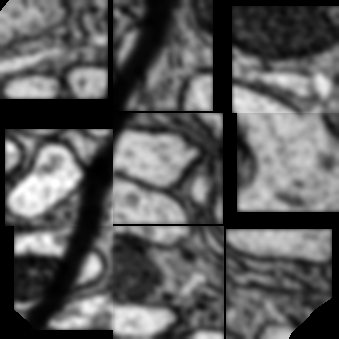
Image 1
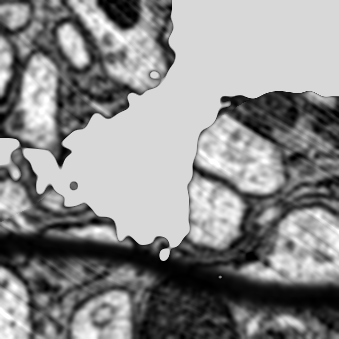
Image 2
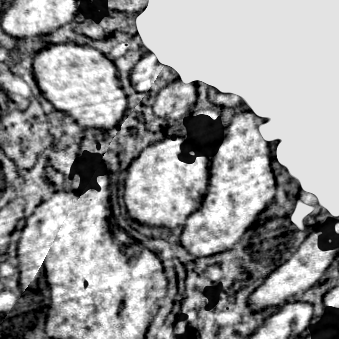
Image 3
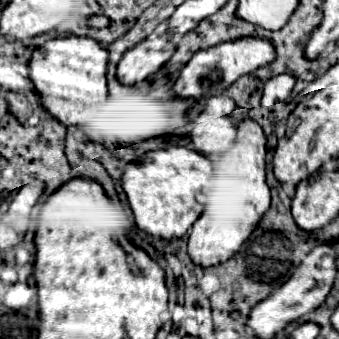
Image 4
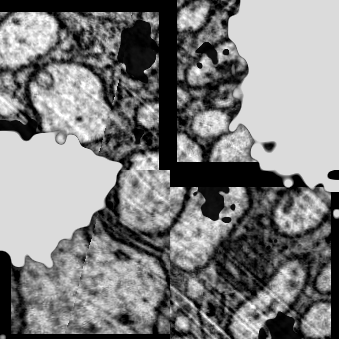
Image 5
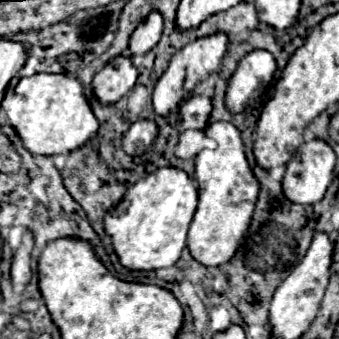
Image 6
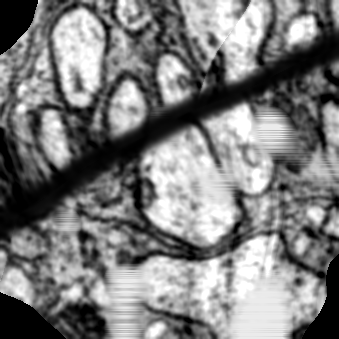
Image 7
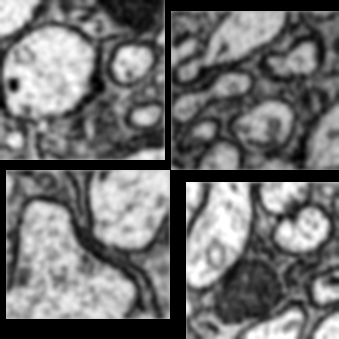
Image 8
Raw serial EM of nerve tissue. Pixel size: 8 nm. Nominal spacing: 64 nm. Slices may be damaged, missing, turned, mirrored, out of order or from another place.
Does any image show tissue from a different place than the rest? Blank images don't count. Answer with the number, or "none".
none

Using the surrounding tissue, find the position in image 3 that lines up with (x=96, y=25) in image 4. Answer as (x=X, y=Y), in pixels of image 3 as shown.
(x=92, y=37)

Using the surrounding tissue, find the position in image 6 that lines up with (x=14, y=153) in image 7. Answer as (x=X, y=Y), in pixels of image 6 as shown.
(x=108, y=28)

